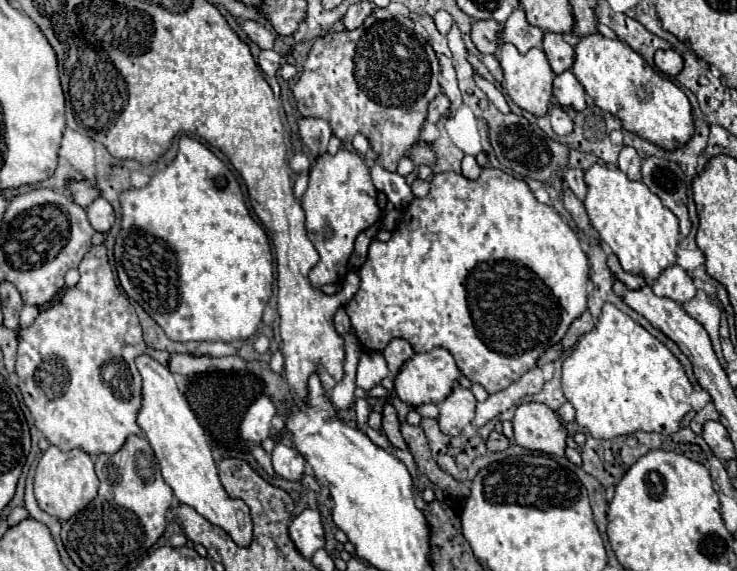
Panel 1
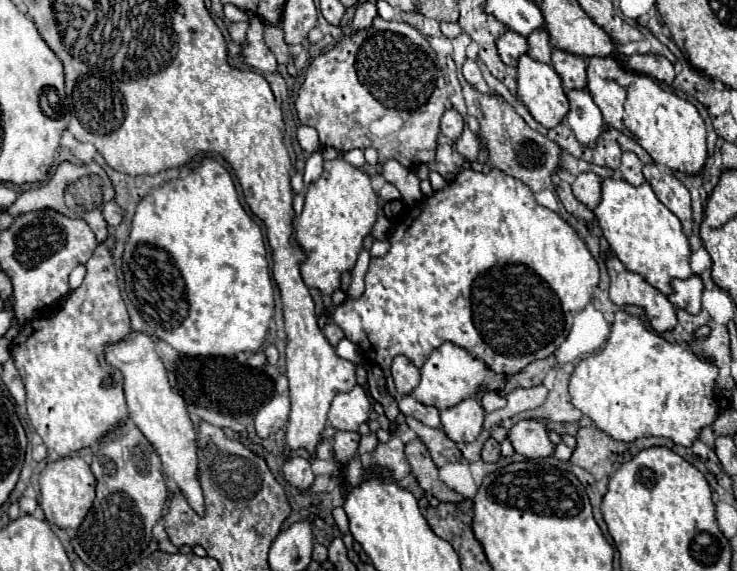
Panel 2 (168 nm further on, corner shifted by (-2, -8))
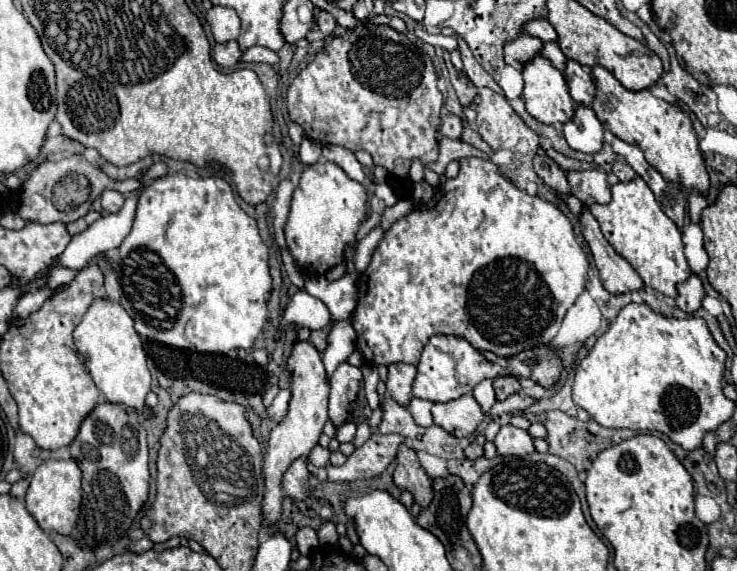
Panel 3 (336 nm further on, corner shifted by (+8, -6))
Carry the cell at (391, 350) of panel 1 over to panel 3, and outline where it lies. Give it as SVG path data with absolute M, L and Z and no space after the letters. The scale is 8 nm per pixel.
M392 363L388 365L388 379L386 387L392 399L396 399L400 405L408 405L410 401L410 391L412 391L412 381L416 375L416 367L408 363Z

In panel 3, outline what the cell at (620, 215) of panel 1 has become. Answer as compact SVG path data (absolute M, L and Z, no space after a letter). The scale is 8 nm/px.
M636 177L626 183L612 185L612 201L608 205L590 205L590 213L600 223L602 235L622 255L642 277L646 287L652 287L660 293L676 297L676 283L690 277L690 269L684 257L682 233L672 219L664 215L658 207L650 187L642 177Z

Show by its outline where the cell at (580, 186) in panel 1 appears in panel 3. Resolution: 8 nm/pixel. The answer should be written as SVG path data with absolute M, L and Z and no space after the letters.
M598 169L590 171L568 171L566 173L572 195L578 197L586 207L594 203L610 201L610 183L606 183L606 175Z

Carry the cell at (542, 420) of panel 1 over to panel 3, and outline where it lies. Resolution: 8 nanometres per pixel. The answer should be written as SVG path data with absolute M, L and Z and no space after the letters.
M504 425L498 431L494 445L500 455L524 457L524 455L534 453L534 439L530 437L530 433L518 429L518 427L512 427L512 425Z

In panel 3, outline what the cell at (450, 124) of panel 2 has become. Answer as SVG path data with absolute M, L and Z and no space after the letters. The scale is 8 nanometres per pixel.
M456 115L444 117L442 123L440 123L438 133L440 133L442 137L448 137L448 139L460 139L460 133L462 133L462 119L456 117Z

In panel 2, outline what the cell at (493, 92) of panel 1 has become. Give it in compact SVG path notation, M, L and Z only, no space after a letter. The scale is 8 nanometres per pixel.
M466 59L464 67L462 67L462 73L464 73L466 81L468 81L476 91L480 91L480 93L488 93L488 95L494 93L494 91L490 91L490 87L486 87L486 81L482 79L482 73L480 73L478 65L476 65L472 59Z

